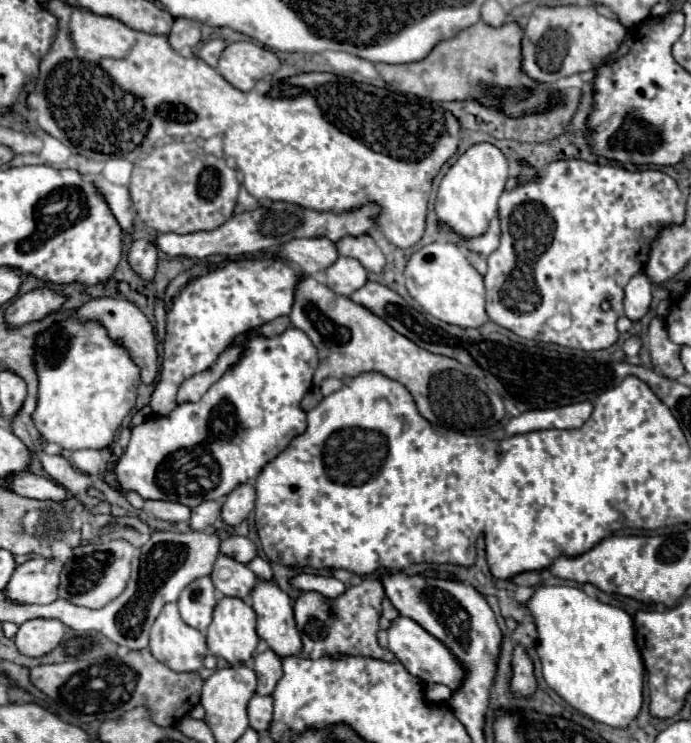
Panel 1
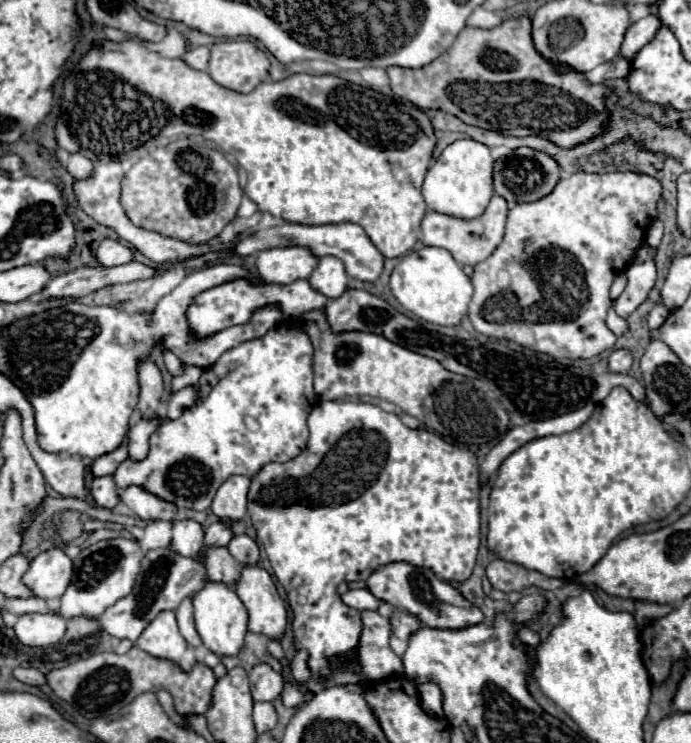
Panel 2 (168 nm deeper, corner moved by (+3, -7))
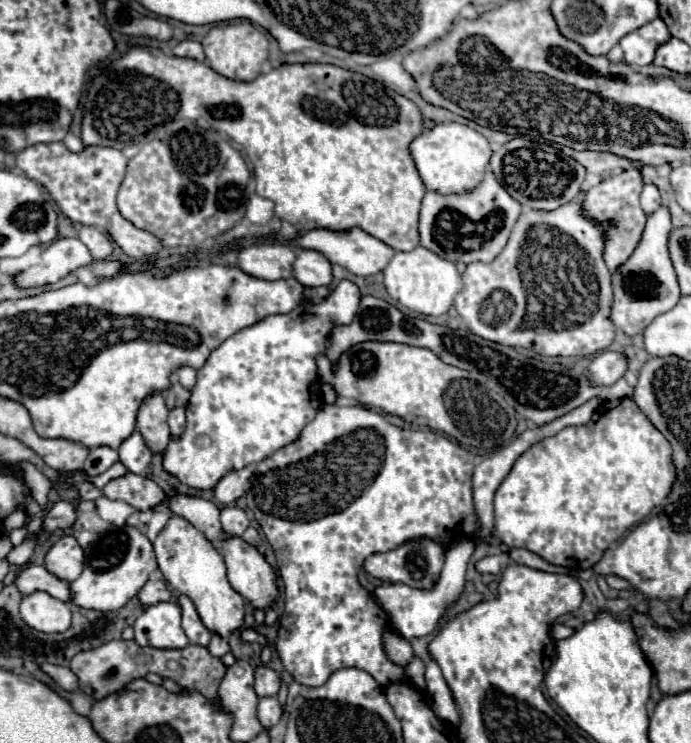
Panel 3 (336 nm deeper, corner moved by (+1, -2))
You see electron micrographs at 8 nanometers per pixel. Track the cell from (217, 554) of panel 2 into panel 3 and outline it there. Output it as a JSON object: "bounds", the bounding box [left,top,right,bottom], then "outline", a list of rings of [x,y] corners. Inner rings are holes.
{"bounds":[170,495,224,545],"outline":[[[176,495],[170,501],[170,509],[174,511],[174,515],[180,515],[184,519],[188,519],[200,533],[204,533],[204,537],[218,545],[224,539],[224,531],[220,525],[220,509],[212,503],[206,501],[202,497],[190,497],[190,495]]]}

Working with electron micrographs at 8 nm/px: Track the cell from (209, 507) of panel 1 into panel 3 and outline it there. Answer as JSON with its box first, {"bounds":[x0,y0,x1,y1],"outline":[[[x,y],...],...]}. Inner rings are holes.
{"bounds":[154,515,244,637],"outline":[[[174,515],[164,531],[154,541],[154,551],[158,559],[158,569],[162,571],[166,583],[192,599],[196,605],[196,611],[206,625],[208,631],[230,637],[234,631],[242,629],[244,625],[244,599],[232,589],[228,577],[226,577],[226,565],[218,549],[214,549],[200,531],[196,531],[184,517]]]}

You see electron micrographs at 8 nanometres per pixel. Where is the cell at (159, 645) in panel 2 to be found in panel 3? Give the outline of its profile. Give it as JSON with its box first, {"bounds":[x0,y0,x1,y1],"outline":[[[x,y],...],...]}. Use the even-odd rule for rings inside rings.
{"bounds":[134,603,188,649],"outline":[[[158,603],[156,607],[148,607],[148,611],[144,611],[136,619],[134,631],[136,631],[136,643],[142,647],[150,645],[156,649],[182,649],[188,645],[188,637],[180,627],[180,607],[176,603]]]}

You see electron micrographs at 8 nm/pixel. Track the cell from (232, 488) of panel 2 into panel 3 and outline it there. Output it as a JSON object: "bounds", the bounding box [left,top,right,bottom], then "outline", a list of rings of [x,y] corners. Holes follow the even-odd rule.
{"bounds":[214,467,252,505],"outline":[[[244,467],[240,471],[230,471],[226,477],[222,477],[220,483],[214,487],[216,501],[222,505],[232,505],[236,499],[240,499],[250,487],[250,475],[252,471]]]}

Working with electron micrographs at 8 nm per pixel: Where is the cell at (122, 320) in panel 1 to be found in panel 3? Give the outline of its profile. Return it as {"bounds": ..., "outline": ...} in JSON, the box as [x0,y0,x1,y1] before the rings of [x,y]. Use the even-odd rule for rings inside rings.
{"bounds":[136,391,170,453],"outline":[[[160,391],[150,393],[138,411],[136,417],[136,427],[142,433],[146,445],[150,447],[152,453],[162,453],[164,447],[168,445],[170,439],[170,429],[166,423],[168,417],[168,407],[164,403],[164,397]]]}

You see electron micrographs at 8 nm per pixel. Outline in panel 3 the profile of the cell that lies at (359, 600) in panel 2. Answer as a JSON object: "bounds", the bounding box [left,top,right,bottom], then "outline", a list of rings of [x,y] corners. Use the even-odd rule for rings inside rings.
{"bounds":[372,539,474,639],"outline":[[[464,539],[458,545],[450,547],[446,553],[446,567],[442,569],[440,581],[436,583],[434,589],[422,591],[422,589],[412,589],[402,583],[390,583],[390,585],[380,585],[372,591],[374,601],[388,613],[392,625],[402,633],[402,637],[412,639],[412,637],[422,637],[428,635],[436,629],[436,623],[444,615],[444,609],[458,599],[458,595],[464,589],[464,575],[466,575],[466,565],[474,553],[474,543]]]}

